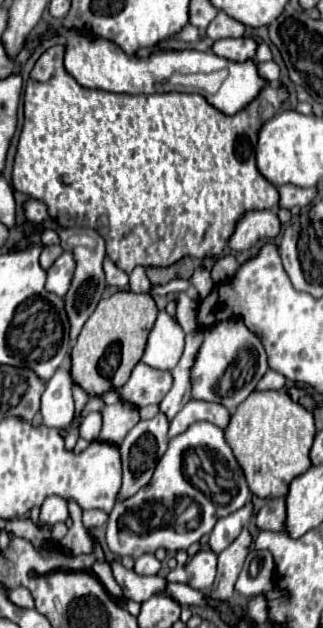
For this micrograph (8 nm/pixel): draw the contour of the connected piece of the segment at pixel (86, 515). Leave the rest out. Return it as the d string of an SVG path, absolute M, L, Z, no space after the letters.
M85 510L83 512L83 526L85 528L103 526L105 522L107 522L107 514L103 510Z

